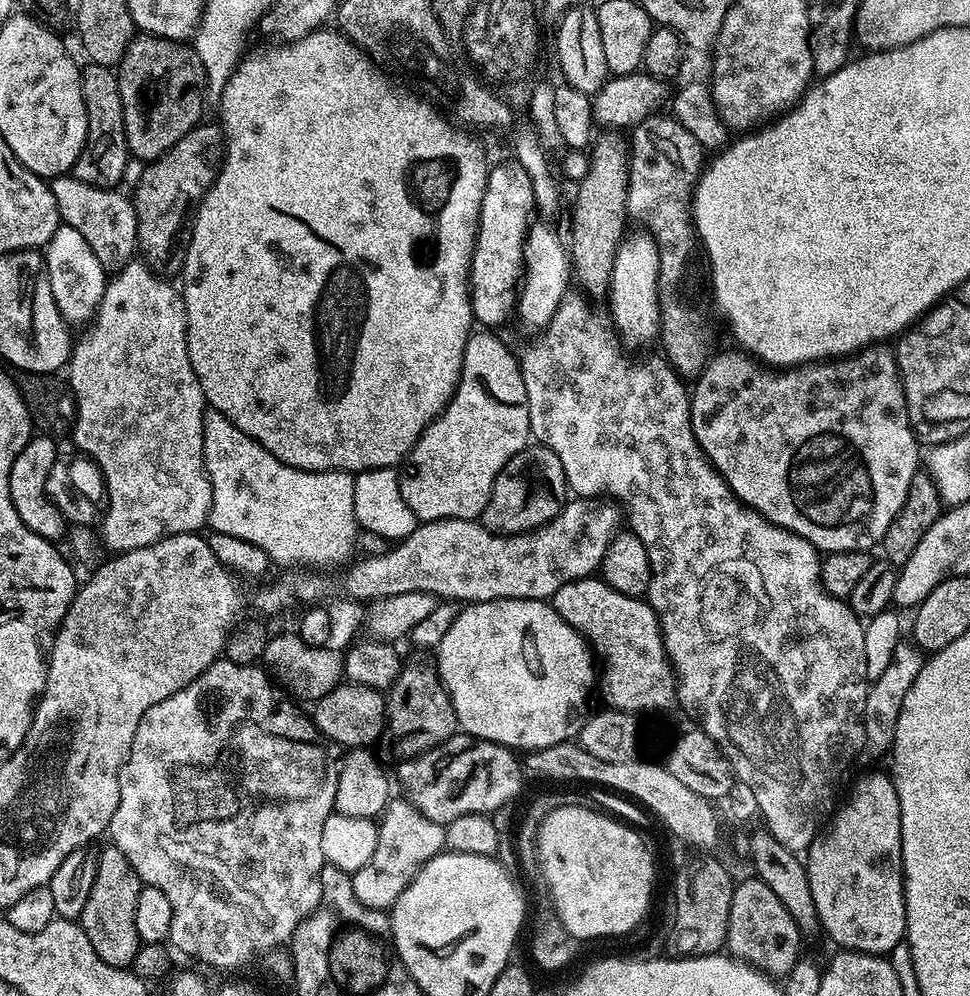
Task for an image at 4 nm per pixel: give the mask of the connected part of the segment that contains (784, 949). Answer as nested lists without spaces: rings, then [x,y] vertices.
[[[759,878],[751,879],[744,880],[741,884],[739,881],[732,889],[727,951],[736,959],[746,960],[761,970],[772,974],[786,974],[801,959],[802,933],[786,906],[782,906],[778,894],[774,894],[774,890],[770,890],[770,886],[766,886],[766,882]]]

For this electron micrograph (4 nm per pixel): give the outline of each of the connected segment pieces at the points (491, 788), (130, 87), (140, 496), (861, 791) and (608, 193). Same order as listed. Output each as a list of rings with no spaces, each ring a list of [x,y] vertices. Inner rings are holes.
[[[457,734],[452,736],[437,748],[424,752],[412,760],[403,761],[400,767],[400,780],[404,783],[407,799],[426,818],[447,826],[454,818],[462,818],[462,814],[482,812],[495,813],[495,808],[503,806],[507,800],[512,800],[520,792],[520,783],[526,780],[522,771],[521,761],[516,760],[517,753],[504,744],[495,744],[489,740],[477,740],[475,736]]]
[[[140,34],[133,39],[126,54],[115,69],[118,90],[122,94],[122,110],[126,126],[126,142],[129,153],[140,162],[157,160],[162,153],[170,150],[178,138],[182,138],[191,128],[201,123],[206,105],[206,81],[204,67],[191,43],[167,40],[161,36]]]
[[[129,262],[115,273],[116,276],[107,281],[104,286],[102,300],[96,307],[96,315],[92,317],[88,328],[84,332],[84,337],[75,341],[72,355],[66,365],[66,383],[72,389],[72,395],[76,397],[76,419],[70,436],[76,439],[76,444],[100,467],[100,472],[104,475],[104,480],[108,483],[108,509],[103,509],[102,519],[98,524],[98,536],[104,539],[104,544],[109,548],[109,553],[119,554],[129,552],[132,548],[145,548],[151,544],[158,543],[167,536],[176,536],[179,532],[188,532],[188,506],[194,506],[194,502],[204,502],[200,500],[190,500],[186,494],[188,490],[184,488],[192,474],[198,478],[198,466],[202,466],[202,476],[207,476],[206,484],[212,484],[212,479],[208,476],[208,471],[204,465],[204,413],[206,411],[206,401],[204,391],[200,385],[198,374],[194,374],[194,366],[190,366],[190,354],[188,353],[188,319],[186,318],[186,306],[181,289],[171,284],[171,279],[165,278],[158,271],[153,271],[147,263]]]
[[[887,771],[868,772],[856,780],[852,788],[852,797],[841,803],[833,811],[826,827],[817,832],[812,839],[812,844],[806,850],[806,867],[808,869],[808,881],[810,882],[810,894],[814,894],[814,906],[818,910],[820,928],[828,931],[828,936],[834,943],[840,944],[841,949],[853,952],[871,952],[873,954],[888,954],[894,946],[898,946],[905,939],[908,931],[906,922],[906,906],[904,905],[904,859],[902,858],[902,818],[900,817],[900,803],[898,794],[894,790],[894,782]]]
[[[604,134],[602,136],[604,137],[602,137],[601,140],[599,137],[599,139],[591,145],[586,178],[578,181],[577,188],[580,189],[576,192],[576,202],[572,210],[572,244],[570,242],[571,275],[574,277],[575,287],[577,284],[577,286],[581,288],[579,291],[583,293],[589,301],[603,301],[605,297],[607,297],[610,278],[612,277],[612,270],[614,268],[616,250],[626,232],[624,219],[629,219],[630,216],[628,211],[629,145],[626,143],[625,137],[624,140],[620,137],[623,135]]]

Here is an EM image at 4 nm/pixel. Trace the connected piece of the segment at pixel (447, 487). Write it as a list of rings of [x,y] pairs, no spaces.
[[[476,330],[469,336],[466,342],[466,350],[462,354],[462,366],[460,367],[460,381],[456,383],[454,394],[448,399],[443,411],[436,419],[431,420],[426,426],[424,433],[417,438],[416,443],[412,445],[412,451],[406,457],[406,465],[408,464],[408,473],[405,471],[400,478],[400,489],[402,490],[402,498],[406,498],[406,506],[410,506],[410,510],[416,515],[417,521],[427,522],[429,520],[476,520],[484,513],[486,502],[490,498],[490,494],[494,490],[494,482],[505,471],[504,468],[508,463],[515,461],[519,457],[520,452],[529,447],[530,433],[530,410],[528,409],[528,391],[526,390],[526,382],[522,378],[522,370],[520,369],[520,361],[517,354],[511,352],[492,330]]]

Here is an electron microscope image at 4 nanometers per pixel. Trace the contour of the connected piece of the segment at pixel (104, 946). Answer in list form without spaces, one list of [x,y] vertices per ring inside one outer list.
[[[113,844],[107,845],[99,852],[96,863],[94,886],[90,898],[86,900],[85,909],[78,921],[90,946],[102,962],[115,968],[128,968],[142,946],[137,927],[134,923],[134,911],[137,909],[138,894],[142,881],[130,866],[129,860]]]

